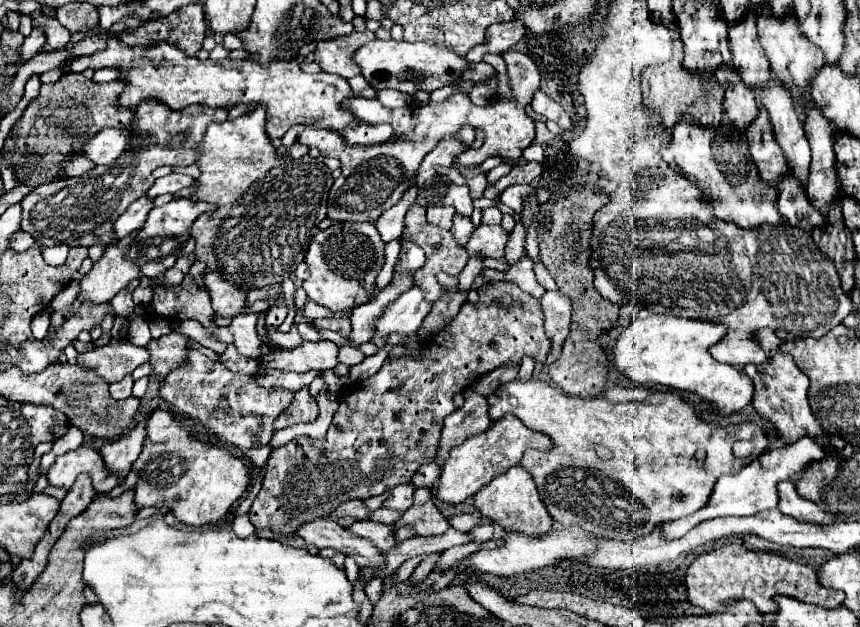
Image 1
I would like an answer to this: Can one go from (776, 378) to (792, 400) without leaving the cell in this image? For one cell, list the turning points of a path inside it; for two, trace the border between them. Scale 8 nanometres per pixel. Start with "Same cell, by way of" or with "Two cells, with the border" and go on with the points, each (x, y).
Same cell, by way of (780, 391)

